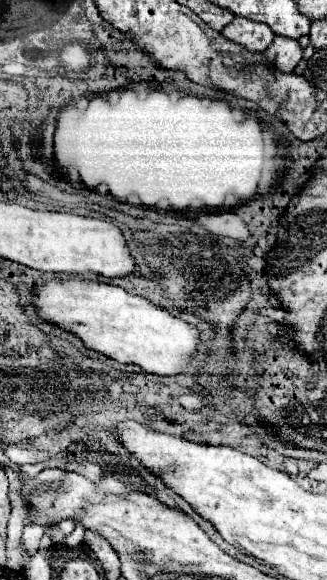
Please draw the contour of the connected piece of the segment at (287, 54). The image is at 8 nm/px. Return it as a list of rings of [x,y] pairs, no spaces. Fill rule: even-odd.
[[[274,37],[272,45],[264,51],[266,61],[278,67],[280,71],[294,71],[294,67],[300,63],[304,49],[300,47],[298,39],[292,37]]]

